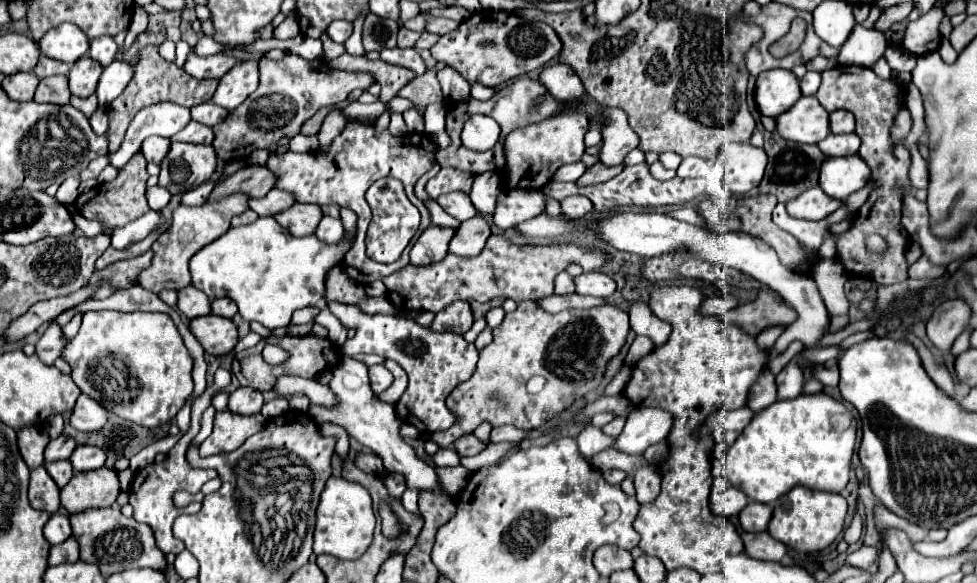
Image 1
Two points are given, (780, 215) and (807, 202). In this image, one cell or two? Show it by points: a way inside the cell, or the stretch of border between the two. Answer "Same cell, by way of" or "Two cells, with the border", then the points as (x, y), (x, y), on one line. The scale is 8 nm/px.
Two cells, with the border (785, 204), (790, 217), (815, 222), (827, 219), (834, 211), (843, 206)

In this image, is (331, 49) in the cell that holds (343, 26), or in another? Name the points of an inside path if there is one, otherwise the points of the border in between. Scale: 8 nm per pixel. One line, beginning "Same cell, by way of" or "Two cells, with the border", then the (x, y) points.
Two cells, with the border (326, 32), (328, 34), (328, 37), (332, 41), (335, 41), (339, 44), (344, 44)

